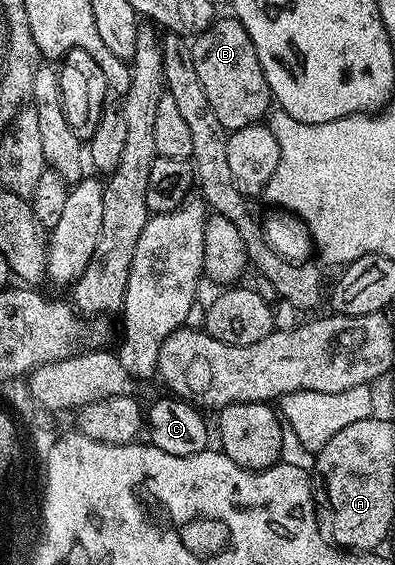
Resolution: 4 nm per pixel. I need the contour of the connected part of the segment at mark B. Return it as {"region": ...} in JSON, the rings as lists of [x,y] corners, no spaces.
{"region":[[[233,16],[215,17],[214,23],[204,33],[193,39],[190,47],[192,64],[196,64],[196,76],[216,112],[216,120],[224,124],[227,132],[251,126],[253,122],[262,122],[272,109],[272,99],[264,68],[256,56],[252,36]]]}

